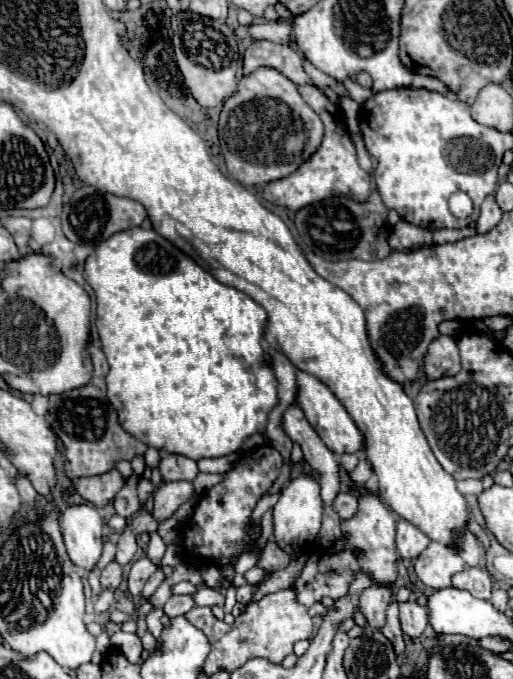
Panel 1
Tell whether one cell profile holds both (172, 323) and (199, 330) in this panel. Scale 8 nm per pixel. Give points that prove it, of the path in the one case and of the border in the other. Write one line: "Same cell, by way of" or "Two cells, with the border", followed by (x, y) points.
Same cell, by way of (186, 321)

